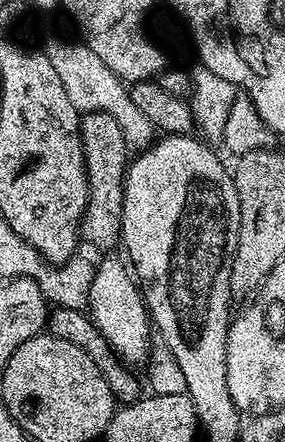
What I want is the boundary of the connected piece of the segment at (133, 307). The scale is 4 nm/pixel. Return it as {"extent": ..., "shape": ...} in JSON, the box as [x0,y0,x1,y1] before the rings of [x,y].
{"extent":[88,255,150,367],"shape":[[[104,255],[104,257],[95,266],[92,274],[92,283],[88,292],[88,308],[92,322],[98,327],[98,331],[102,331],[102,335],[106,335],[106,339],[111,343],[112,350],[119,355],[121,361],[129,366],[136,367],[139,361],[147,362],[150,357],[150,348],[148,349],[148,329],[150,333],[150,318],[148,316],[148,306],[144,304],[144,294],[140,291],[140,286],[134,276],[133,270],[126,264],[125,258],[108,257],[112,255]]]}

